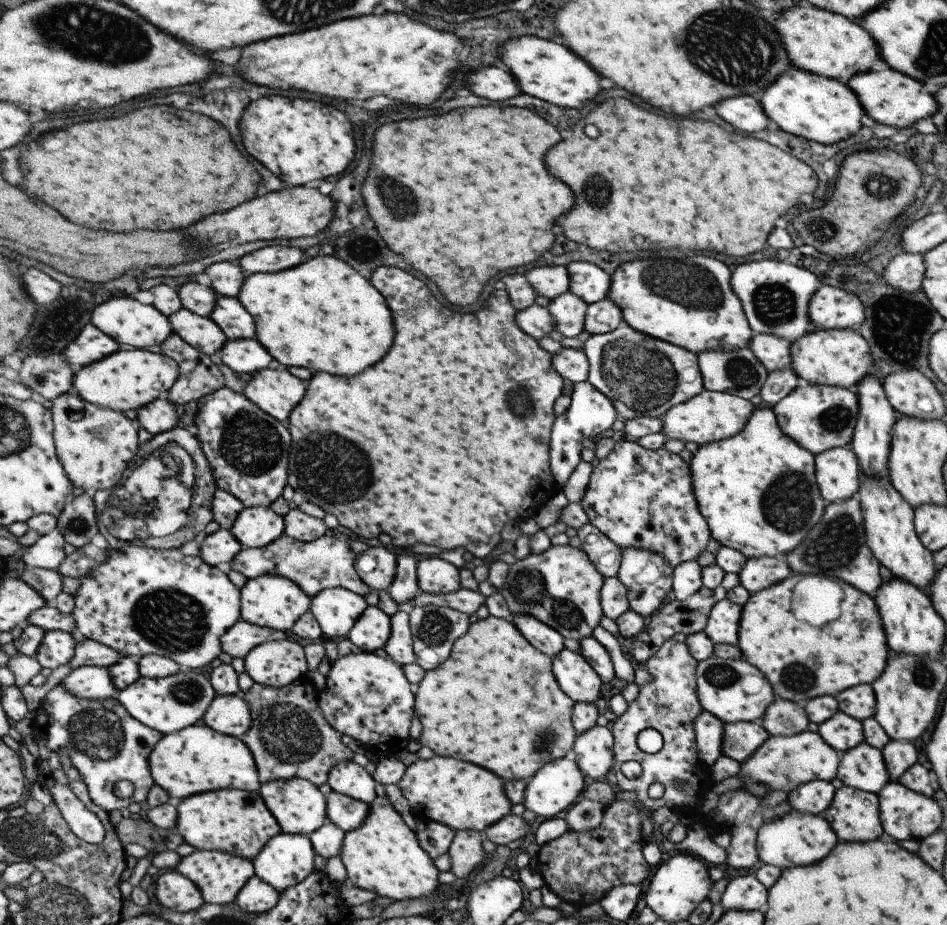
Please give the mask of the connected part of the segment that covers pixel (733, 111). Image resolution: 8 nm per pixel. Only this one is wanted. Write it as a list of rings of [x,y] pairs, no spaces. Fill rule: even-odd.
[[[751,96],[727,98],[717,102],[713,108],[719,118],[723,118],[727,124],[747,134],[755,134],[763,130],[769,122],[760,104]]]

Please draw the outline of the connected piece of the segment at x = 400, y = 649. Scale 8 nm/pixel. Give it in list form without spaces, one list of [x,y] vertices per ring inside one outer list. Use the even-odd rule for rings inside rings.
[[[401,608],[390,616],[390,620],[390,636],[381,650],[385,651],[387,656],[390,656],[390,659],[395,661],[395,664],[400,664],[401,666],[413,663],[415,655],[412,651],[407,610]]]

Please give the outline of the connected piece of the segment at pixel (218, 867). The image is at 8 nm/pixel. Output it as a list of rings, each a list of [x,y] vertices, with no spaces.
[[[199,851],[187,855],[177,865],[177,871],[190,878],[200,889],[207,903],[235,903],[243,887],[256,875],[254,861],[223,851]]]

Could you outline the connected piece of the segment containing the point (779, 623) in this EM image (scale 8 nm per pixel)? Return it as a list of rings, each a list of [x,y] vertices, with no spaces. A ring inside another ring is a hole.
[[[791,574],[749,595],[742,606],[738,624],[736,647],[741,658],[763,673],[775,697],[800,705],[813,697],[835,696],[856,684],[870,685],[883,672],[889,656],[882,622],[872,596],[835,579],[845,594],[839,618],[819,628],[807,626],[793,616],[789,600],[793,586],[801,578],[805,576]],[[863,620],[869,622],[867,630],[859,628]]]

